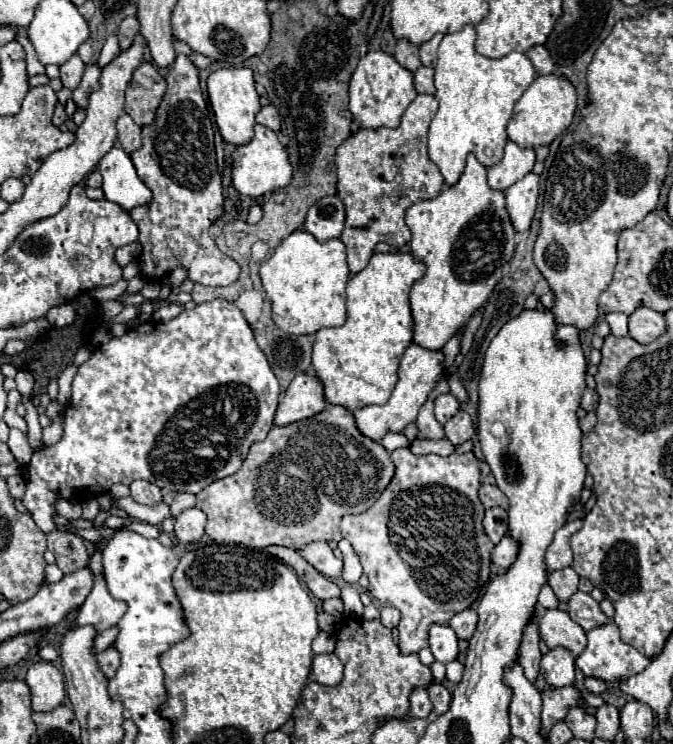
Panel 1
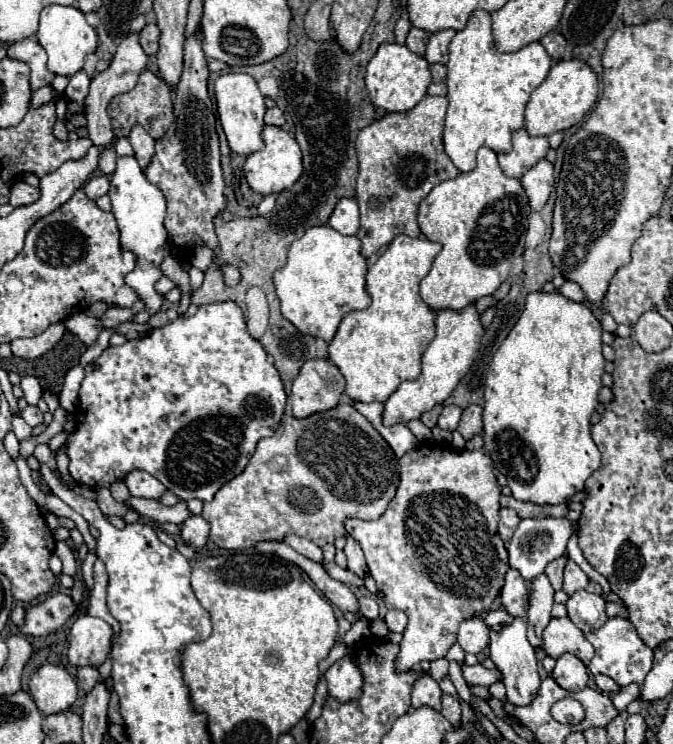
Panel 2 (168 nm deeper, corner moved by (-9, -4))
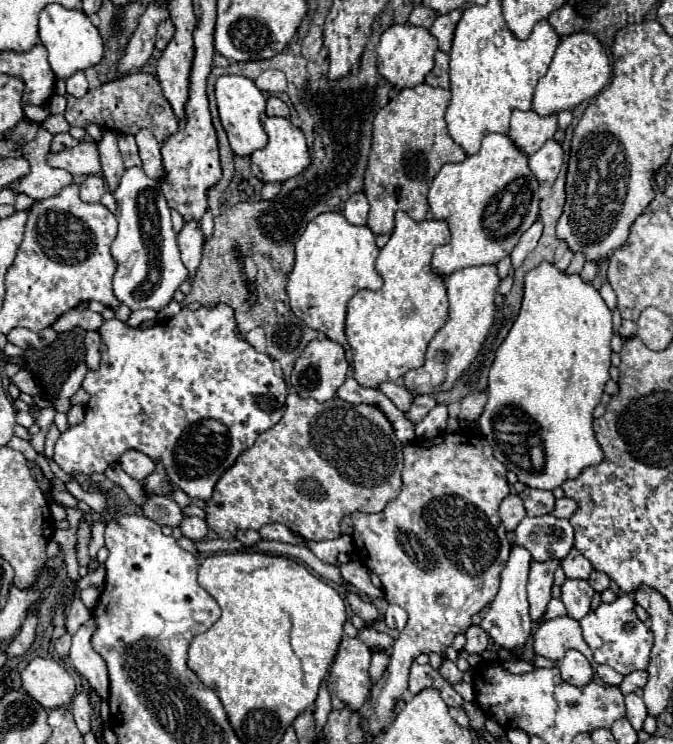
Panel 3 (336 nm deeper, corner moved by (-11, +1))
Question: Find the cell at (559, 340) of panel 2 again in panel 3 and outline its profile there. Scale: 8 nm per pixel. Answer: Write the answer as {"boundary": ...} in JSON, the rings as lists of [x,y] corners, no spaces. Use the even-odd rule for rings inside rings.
{"boundary":[[[550,263],[532,269],[524,279],[524,301],[510,333],[496,349],[488,373],[488,399],[480,415],[480,429],[494,449],[494,457],[514,471],[518,481],[534,489],[556,489],[564,481],[576,479],[582,469],[598,465],[604,459],[594,429],[592,411],[600,403],[604,385],[610,379],[610,339],[612,311],[600,293],[578,275],[564,275]]]}

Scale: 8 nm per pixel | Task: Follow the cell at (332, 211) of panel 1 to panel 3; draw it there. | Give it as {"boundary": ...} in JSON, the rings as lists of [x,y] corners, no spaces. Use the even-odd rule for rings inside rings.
{"boundary":[[[354,193],[354,195],[346,201],[342,215],[344,215],[346,221],[352,223],[352,225],[366,225],[368,209],[370,209],[370,205],[368,205],[366,195],[364,195],[364,193]]]}

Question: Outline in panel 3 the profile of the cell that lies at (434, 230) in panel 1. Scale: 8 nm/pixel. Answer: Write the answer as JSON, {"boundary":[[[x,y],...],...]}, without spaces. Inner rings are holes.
{"boundary":[[[486,135],[476,155],[462,163],[446,163],[428,191],[434,219],[446,221],[452,233],[450,243],[434,251],[432,273],[448,277],[464,267],[496,265],[510,255],[522,233],[536,221],[538,201],[538,181],[528,169],[526,155],[518,151],[508,135]]]}

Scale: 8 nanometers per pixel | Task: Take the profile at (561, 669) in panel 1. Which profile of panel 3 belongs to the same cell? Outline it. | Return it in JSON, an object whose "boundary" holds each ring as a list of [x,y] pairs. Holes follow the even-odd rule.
{"boundary":[[[570,649],[564,655],[564,659],[558,661],[558,669],[560,669],[562,679],[576,687],[584,687],[592,679],[592,673],[594,673],[588,659],[576,649]]]}

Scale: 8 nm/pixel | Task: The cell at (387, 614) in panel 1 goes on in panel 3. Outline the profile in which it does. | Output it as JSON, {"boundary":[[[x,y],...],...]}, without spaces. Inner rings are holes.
{"boundary":[[[388,605],[388,611],[384,613],[384,619],[386,619],[386,625],[390,629],[402,631],[406,621],[408,621],[408,613],[402,607],[398,607],[398,605]]]}

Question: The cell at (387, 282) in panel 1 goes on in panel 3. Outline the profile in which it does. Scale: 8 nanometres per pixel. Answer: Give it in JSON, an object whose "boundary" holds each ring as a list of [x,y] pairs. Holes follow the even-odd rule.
{"boundary":[[[404,211],[396,213],[396,227],[390,235],[390,241],[380,251],[376,259],[376,271],[384,279],[380,291],[358,291],[348,301],[346,311],[346,339],[354,351],[354,379],[370,389],[380,387],[388,381],[398,381],[406,371],[418,369],[424,365],[424,353],[430,339],[444,327],[448,321],[448,297],[444,279],[434,275],[430,269],[432,253],[438,245],[446,245],[450,241],[450,231],[444,221],[422,221],[414,223]]]}

